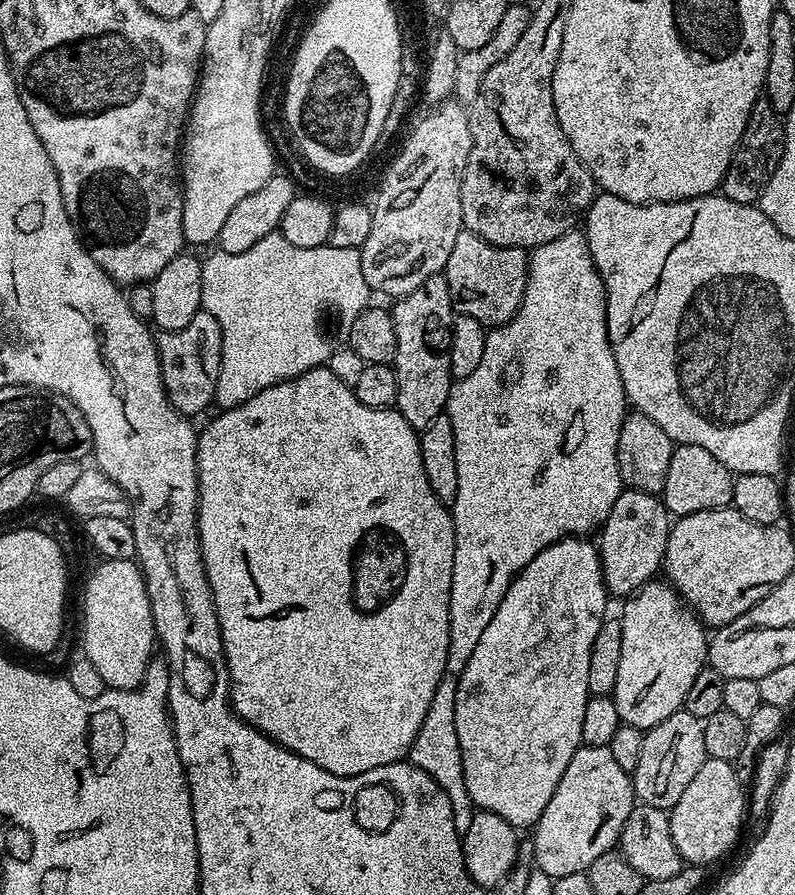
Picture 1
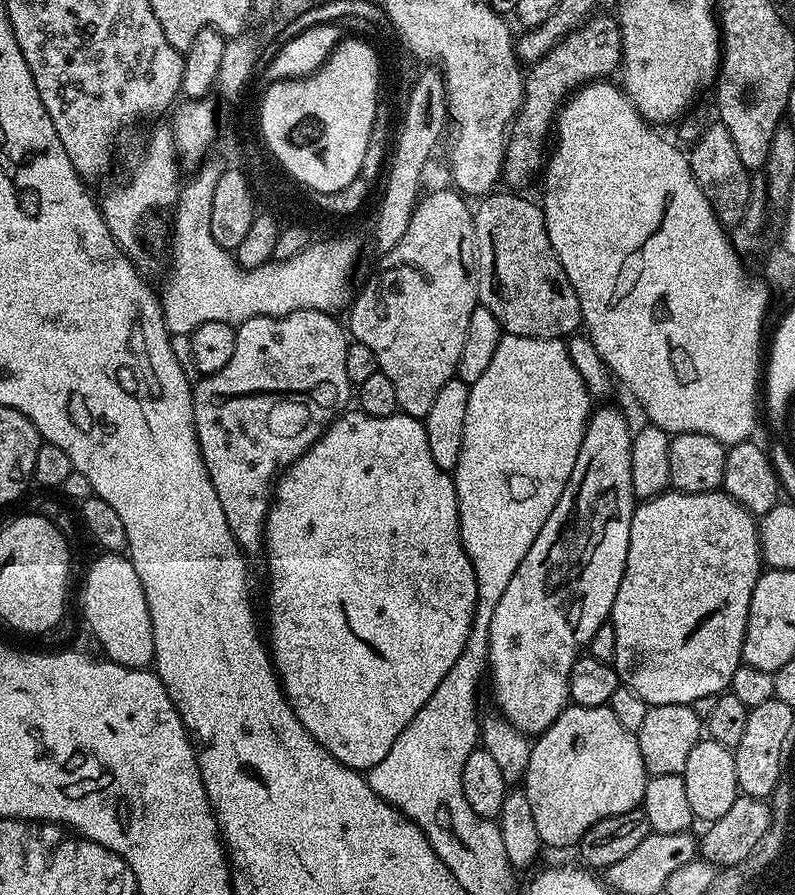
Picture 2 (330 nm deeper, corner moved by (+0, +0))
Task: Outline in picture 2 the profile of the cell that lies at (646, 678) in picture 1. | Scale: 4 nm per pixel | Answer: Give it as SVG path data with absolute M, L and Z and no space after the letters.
M669 490L660 496L637 503L630 522L630 550L626 554L626 570L622 574L622 586L618 586L618 594L614 598L614 606L610 623L614 626L614 646L616 659L614 667L620 676L621 685L634 694L639 694L648 705L654 704L692 704L698 698L717 697L731 685L734 670L742 663L742 646L746 634L746 622L750 610L750 598L754 594L754 586L762 571L762 549L760 546L760 529L757 517L747 512L734 498L730 498L723 490L703 492L702 494L686 494Z

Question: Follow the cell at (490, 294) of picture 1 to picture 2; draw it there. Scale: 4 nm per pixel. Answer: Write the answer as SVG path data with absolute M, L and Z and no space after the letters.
M512 190L493 191L479 201L474 208L476 225L476 242L474 245L474 272L479 303L494 318L498 318L501 329L507 335L522 338L538 338L539 340L559 340L567 338L581 327L580 303L578 294L574 294L574 286L570 286L570 278L566 278L566 270L562 270L562 262L554 254L554 246L550 246L550 234L546 234L544 209L526 197Z

